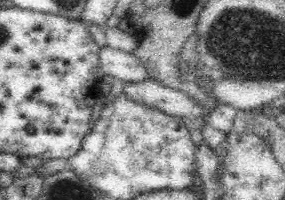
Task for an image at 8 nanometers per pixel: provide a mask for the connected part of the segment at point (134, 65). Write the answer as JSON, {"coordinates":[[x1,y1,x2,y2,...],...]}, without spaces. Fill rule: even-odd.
{"coordinates":[[105,45,99,48,98,57,103,75,111,75,124,82,147,79,145,65,132,52,120,51]]}

